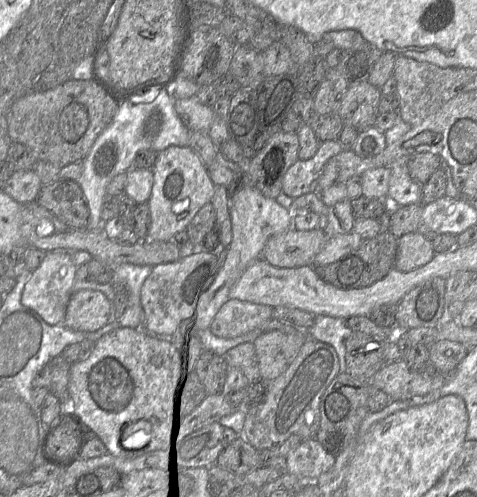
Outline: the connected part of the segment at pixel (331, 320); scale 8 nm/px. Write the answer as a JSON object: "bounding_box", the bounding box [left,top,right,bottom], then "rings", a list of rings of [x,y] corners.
{"bounding_box":[309,315,353,373],"rings":[[[320,315],[309,330],[309,337],[331,345],[339,358],[340,373],[346,373],[346,340],[353,331],[342,318]]]}

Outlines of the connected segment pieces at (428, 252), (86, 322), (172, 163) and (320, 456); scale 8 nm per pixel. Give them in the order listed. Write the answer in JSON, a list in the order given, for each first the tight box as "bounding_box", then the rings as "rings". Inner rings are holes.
[{"bounding_box":[394,232,435,272],"rings":[[[409,232],[398,237],[394,267],[409,272],[426,265],[435,255],[430,241],[424,234]]]},{"bounding_box":[63,289,111,333],"rings":[[[82,289],[74,292],[67,305],[63,325],[80,333],[102,329],[111,312],[111,302],[98,290]]]},{"bounding_box":[146,146,214,241],"rings":[[[170,146],[157,153],[152,168],[153,185],[151,195],[147,201],[149,208],[149,225],[146,241],[168,241],[174,234],[185,231],[196,213],[211,202],[213,197],[214,183],[197,155],[186,146]]]},{"bounding_box":[287,439,336,481],"rings":[[[309,439],[287,455],[287,472],[307,481],[315,481],[331,469],[336,457],[330,454],[318,440]]]}]

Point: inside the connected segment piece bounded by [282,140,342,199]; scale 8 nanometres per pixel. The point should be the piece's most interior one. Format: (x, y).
(300, 179)

